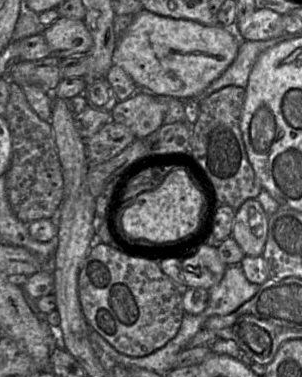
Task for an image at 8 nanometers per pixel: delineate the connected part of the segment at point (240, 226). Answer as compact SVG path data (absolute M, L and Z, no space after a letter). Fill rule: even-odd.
M255 198L246 200L236 210L231 237L245 255L262 256L268 236L268 217Z

